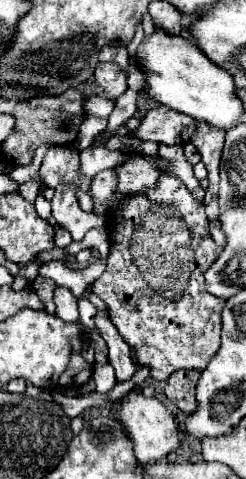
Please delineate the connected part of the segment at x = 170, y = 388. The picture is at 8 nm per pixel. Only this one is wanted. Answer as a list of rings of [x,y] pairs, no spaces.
[[[178,370],[168,378],[164,394],[172,400],[184,414],[192,414],[196,410],[194,390],[198,384],[200,372],[198,370]]]

